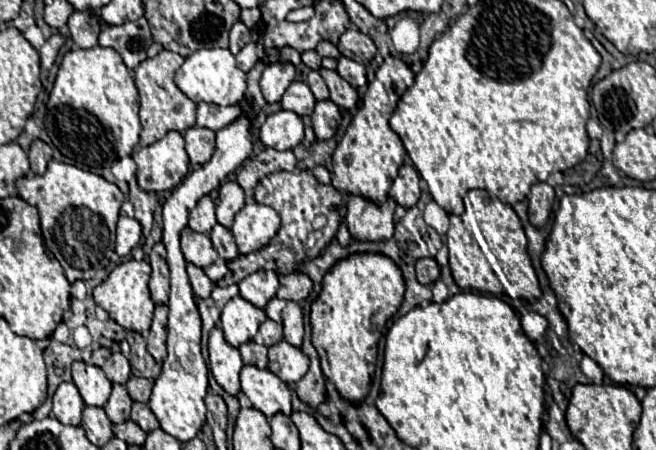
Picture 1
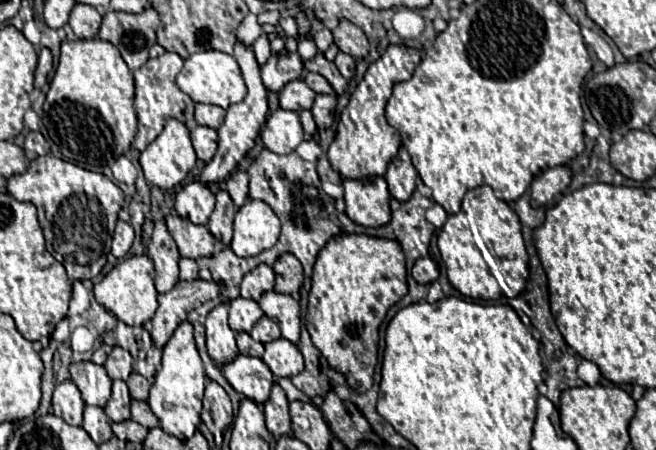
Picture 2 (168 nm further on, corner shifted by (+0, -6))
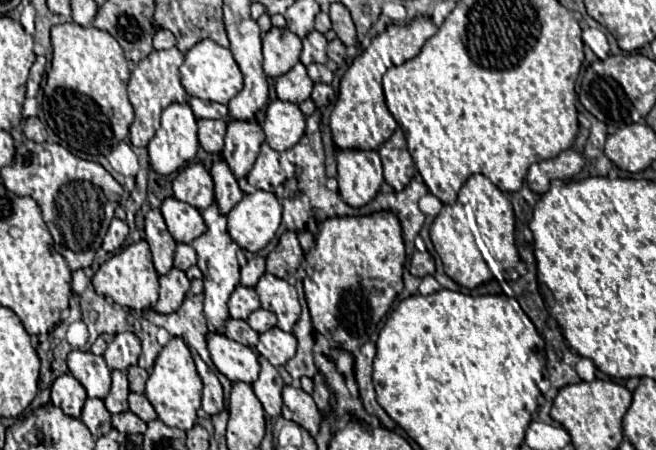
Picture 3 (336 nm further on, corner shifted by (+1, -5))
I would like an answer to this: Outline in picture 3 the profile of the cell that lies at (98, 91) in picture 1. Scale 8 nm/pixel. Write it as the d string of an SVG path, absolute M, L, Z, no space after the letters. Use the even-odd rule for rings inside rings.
M57 24L51 28L51 42L53 42L53 60L51 72L47 74L45 98L43 98L43 112L49 128L61 138L61 142L75 152L77 156L109 156L109 152L129 138L129 126L133 122L133 106L127 98L127 82L131 78L129 62L123 56L121 46L117 40L103 30L93 26L77 26Z

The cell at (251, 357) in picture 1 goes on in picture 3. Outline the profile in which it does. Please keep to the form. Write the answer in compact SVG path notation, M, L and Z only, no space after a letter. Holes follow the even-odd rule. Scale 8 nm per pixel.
M229 318L225 324L225 336L239 342L239 344L251 346L251 348L255 348L259 342L259 334L255 330L251 330L251 326L245 320Z

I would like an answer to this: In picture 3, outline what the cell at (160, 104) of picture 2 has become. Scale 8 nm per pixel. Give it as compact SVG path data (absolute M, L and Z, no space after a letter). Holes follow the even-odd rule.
M169 48L169 50L153 50L145 60L141 60L133 72L131 72L131 80L129 80L129 100L135 108L135 120L129 128L129 140L133 146L147 146L149 140L153 138L153 132L159 128L159 118L161 112L175 104L175 102L187 102L187 92L181 86L179 80L179 66L183 64L183 54L177 48Z

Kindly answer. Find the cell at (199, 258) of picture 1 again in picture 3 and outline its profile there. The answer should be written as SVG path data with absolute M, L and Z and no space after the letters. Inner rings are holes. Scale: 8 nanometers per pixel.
M167 198L161 204L161 214L171 236L181 244L191 244L195 238L199 238L199 234L205 234L207 230L201 212L175 198Z

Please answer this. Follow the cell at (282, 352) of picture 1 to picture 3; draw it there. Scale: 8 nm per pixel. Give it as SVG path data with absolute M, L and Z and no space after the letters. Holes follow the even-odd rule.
M273 328L259 336L257 352L263 358L267 358L275 368L287 364L295 356L295 350L297 350L295 336L289 332L283 332L279 328Z

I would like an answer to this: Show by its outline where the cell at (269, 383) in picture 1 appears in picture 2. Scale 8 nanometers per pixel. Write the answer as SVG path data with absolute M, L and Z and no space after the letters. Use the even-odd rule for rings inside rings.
M240 353L230 363L222 365L222 375L236 391L256 403L264 403L264 399L268 399L268 391L274 381L272 371L262 359Z

